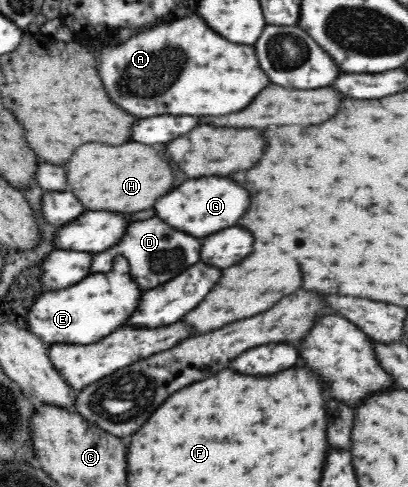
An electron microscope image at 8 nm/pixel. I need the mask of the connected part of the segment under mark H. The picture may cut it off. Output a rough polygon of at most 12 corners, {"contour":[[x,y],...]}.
{"contour":[[135,141],[81,145],[71,191],[91,211],[145,211],[175,173]]}

